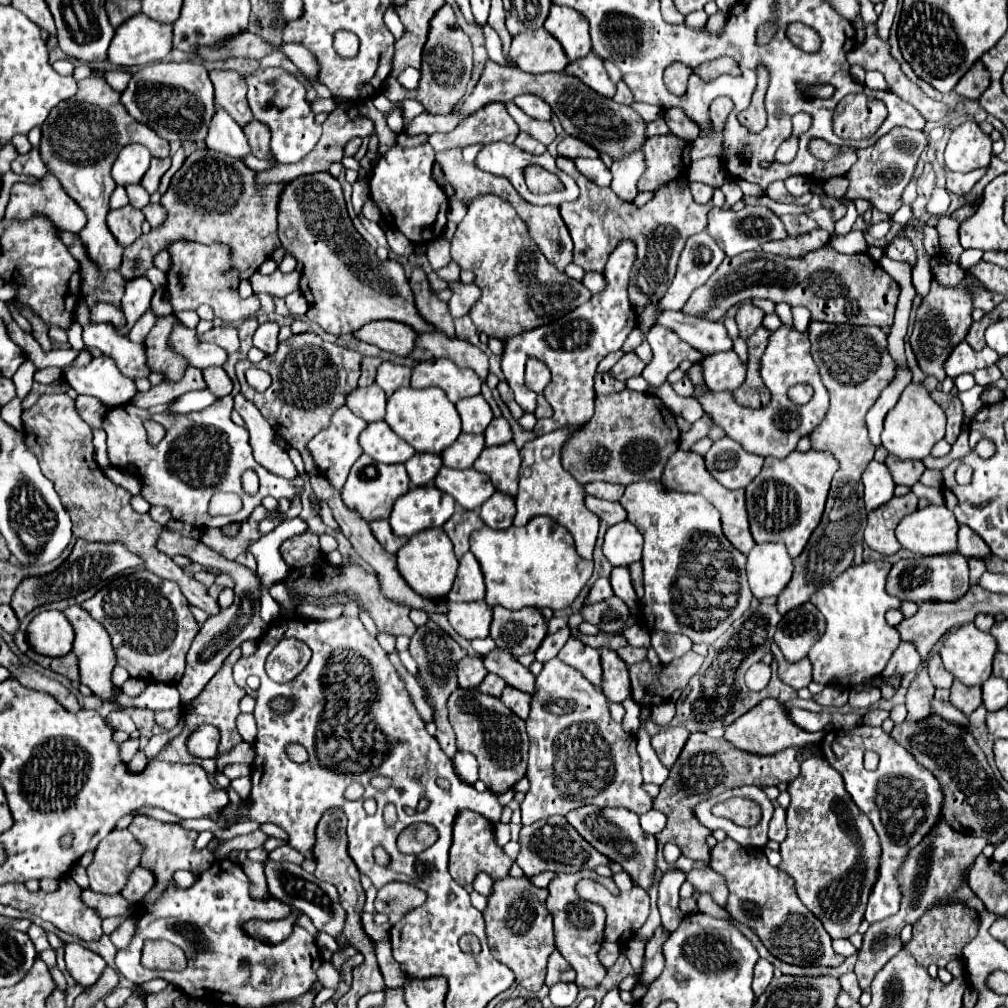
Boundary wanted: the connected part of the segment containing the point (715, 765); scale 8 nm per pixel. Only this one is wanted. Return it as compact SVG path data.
M692 733L676 761L676 765L670 769L670 777L664 785L660 785L660 795L654 799L654 809L662 811L668 817L668 825L662 833L656 835L660 843L686 843L680 851L684 857L710 863L711 848L706 845L706 837L712 833L704 825L698 823L692 809L694 805L706 801L708 797L720 795L726 789L742 787L742 785L758 785L758 787L770 787L778 783L790 783L800 773L800 761L798 753L818 747L816 743L800 747L800 749L784 749L780 753L762 757L746 753L726 739L712 739L706 733Z

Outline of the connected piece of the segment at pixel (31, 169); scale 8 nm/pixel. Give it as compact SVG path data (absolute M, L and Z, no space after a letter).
M32 149L30 153L18 155L18 157L12 161L12 171L14 171L14 173L32 175L32 177L40 179L40 177L46 175L46 165L44 165L38 149Z

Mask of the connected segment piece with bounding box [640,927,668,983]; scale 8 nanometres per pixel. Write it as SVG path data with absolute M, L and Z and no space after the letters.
M658 927L650 941L646 943L646 955L644 955L644 965L642 965L642 979L640 983L652 983L664 969L664 955L662 955L662 945L668 939L668 933Z

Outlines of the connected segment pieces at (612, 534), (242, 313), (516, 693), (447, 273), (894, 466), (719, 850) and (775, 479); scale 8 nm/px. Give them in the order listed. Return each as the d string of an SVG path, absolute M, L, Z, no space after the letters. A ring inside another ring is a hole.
M624 521L624 523L608 527L602 549L604 549L606 559L614 567L620 567L620 565L626 567L626 565L640 561L642 543L644 543L644 539L642 539L640 531L630 521Z
M176 241L170 245L172 255L172 267L168 271L168 293L174 307L174 313L184 309L198 309L202 303L210 305L216 313L216 317L224 319L226 323L234 319L244 319L250 313L256 313L260 303L252 295L248 299L240 299L238 289L232 289L232 285L238 285L238 273L230 267L230 255L226 245L200 245L200 243L188 243L188 241Z
M508 685L508 687L504 689L500 701L502 701L508 709L512 709L518 717L522 717L522 719L528 717L528 711L530 711L530 695L528 695L528 693L524 693L524 691L514 689L514 687Z
M452 261L448 267L444 267L444 269L440 269L438 271L438 275L444 279L444 281L460 281L460 267Z
M888 455L886 465L888 465L896 485L908 485L908 487L912 487L926 469L922 461L900 461L898 457L892 457L892 455Z
M724 839L712 847L710 867L726 879L730 891L726 911L736 921L748 925L774 957L800 967L838 967L844 961L844 957L832 949L832 937L826 933L822 923L798 899L792 879L772 867L762 849L742 847L732 839Z
M814 449L804 453L794 451L786 459L774 459L774 457L764 459L762 473L746 487L746 509L748 509L750 531L752 531L754 541L756 543L768 543L768 541L784 543L788 547L790 557L798 557L802 553L802 549L806 547L812 531L820 523L824 503L826 503L826 497L830 491L830 481L836 471L838 471L838 461L830 453L822 453L822 451L814 451ZM770 479L772 479L774 491L778 491L772 511L764 509L764 503L766 503L764 501L764 497L766 497L764 483ZM788 495L796 497L796 503L792 503L790 507L788 507Z

